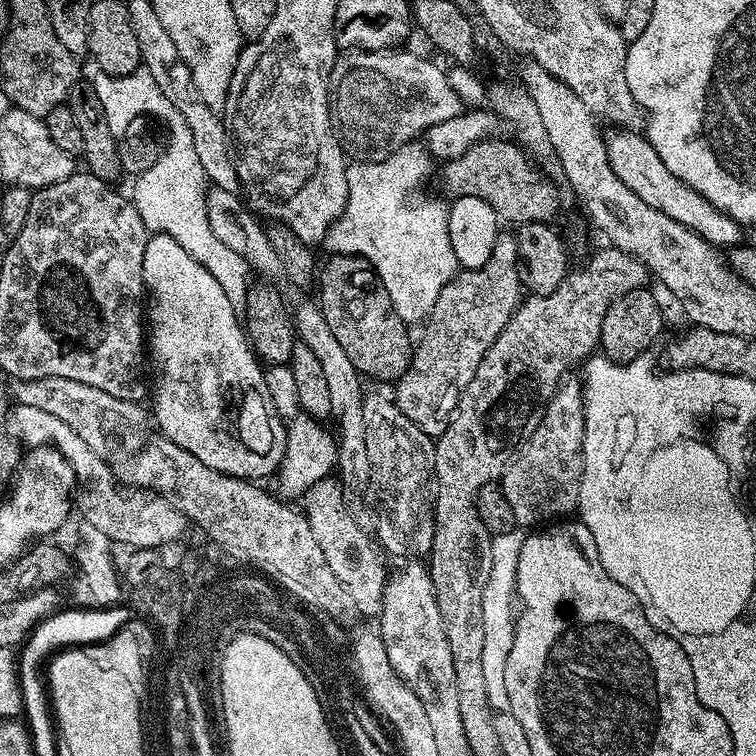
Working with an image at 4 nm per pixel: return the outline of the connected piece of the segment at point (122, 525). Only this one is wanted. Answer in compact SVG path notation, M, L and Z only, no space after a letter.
M16 404L9 411L7 427L13 437L25 449L34 448L57 448L70 462L70 470L74 470L76 479L75 495L78 497L78 515L86 518L86 522L93 524L97 530L102 530L106 538L113 545L125 544L128 550L137 548L163 549L163 544L172 544L184 532L186 517L183 512L178 511L166 498L158 493L145 490L139 486L133 488L116 488L116 480L108 469L109 461L105 457L94 454L66 422L61 422L54 414L47 410L37 410L34 406Z

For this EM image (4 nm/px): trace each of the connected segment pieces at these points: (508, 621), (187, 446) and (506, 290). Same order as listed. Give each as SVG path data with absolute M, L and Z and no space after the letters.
M520 530L517 544L507 544L507 536L492 536L490 575L482 592L482 674L485 676L486 694L490 702L492 692L502 692L507 696L505 670L515 632L518 554L521 553L521 544L526 536L527 533Z
M152 234L148 237L146 254L144 255L144 287L150 293L150 307L146 316L150 321L150 360L152 356L152 368L156 371L156 393L152 400L156 403L156 416L154 412L154 424L161 428L163 439L174 442L182 450L194 454L198 462L206 462L210 470L218 470L227 476L233 476L239 480L251 480L253 482L263 481L263 476L270 477L277 471L284 460L284 451L287 446L287 432L285 421L277 416L272 402L268 398L266 382L264 381L265 369L252 345L246 339L245 329L242 327L241 317L230 306L230 298L226 298L226 290L220 285L220 276L212 273L204 264L199 264L181 241L175 240L167 234Z
M512 230L497 231L494 250L490 250L490 258L482 266L461 271L440 288L438 302L434 302L434 310L423 325L424 337L418 340L412 361L394 384L394 403L427 436L438 438L446 430L448 417L455 410L462 390L470 386L478 362L494 346L494 338L502 334L521 299L518 242Z

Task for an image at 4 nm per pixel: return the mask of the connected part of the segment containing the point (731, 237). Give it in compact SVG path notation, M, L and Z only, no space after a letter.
M612 130L612 133L610 131L607 133L604 145L614 174L618 174L618 178L622 178L622 182L630 186L630 190L634 190L634 194L638 194L638 198L642 198L646 206L662 210L666 218L682 222L682 226L694 230L694 234L698 234L706 242L715 244L721 250L727 250L728 247L731 249L741 243L741 225L725 214L721 208L716 208L709 200L702 198L702 194L698 194L698 190L682 182L682 178L670 174L662 158L658 158L658 150L654 150L647 135L636 130Z

